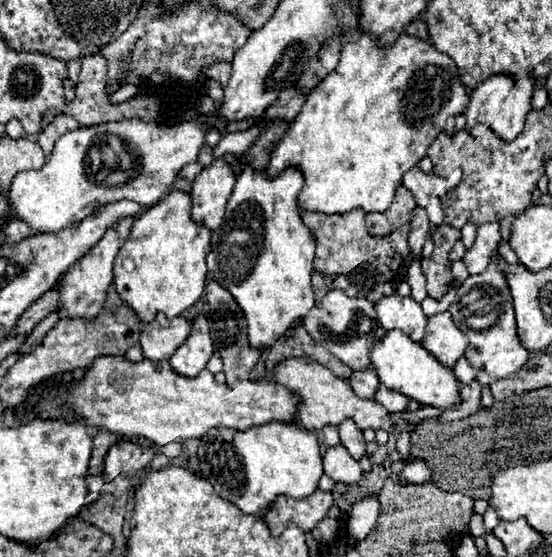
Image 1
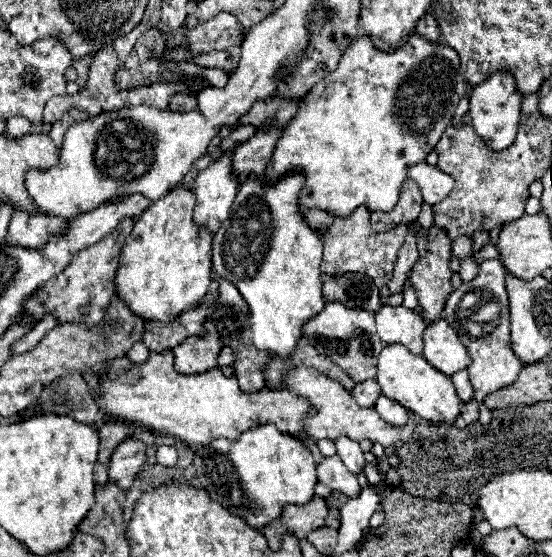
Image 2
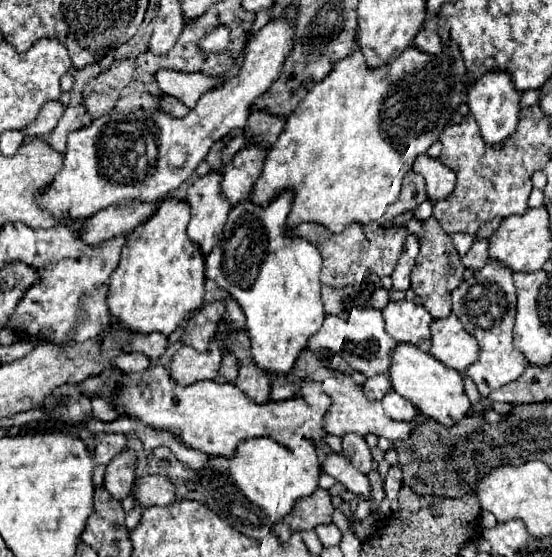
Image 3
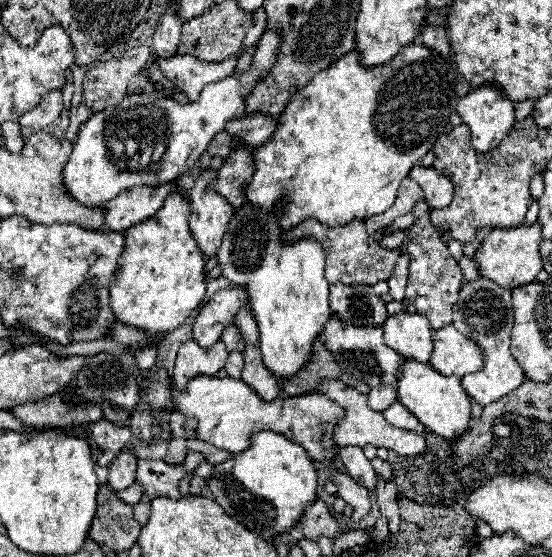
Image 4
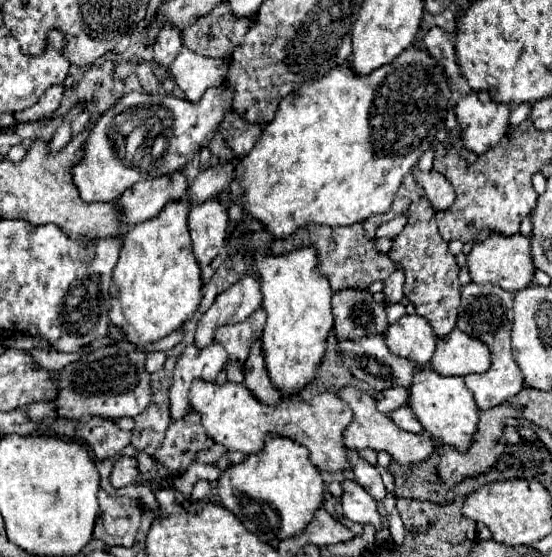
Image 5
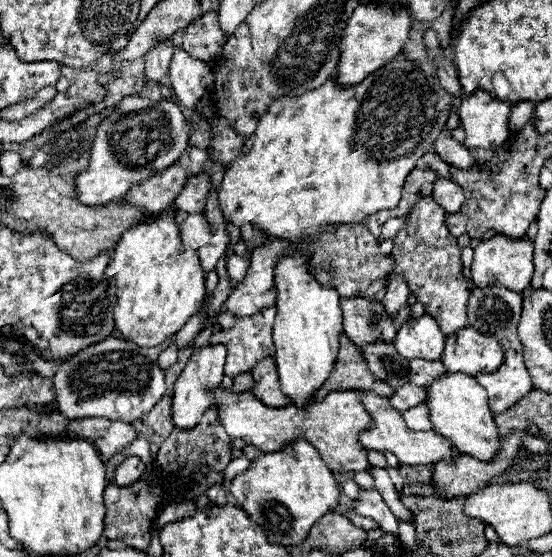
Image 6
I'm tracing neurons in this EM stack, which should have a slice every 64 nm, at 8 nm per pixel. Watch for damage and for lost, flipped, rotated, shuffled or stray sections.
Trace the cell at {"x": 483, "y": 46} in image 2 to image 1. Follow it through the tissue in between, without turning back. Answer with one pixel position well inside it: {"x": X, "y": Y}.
{"x": 526, "y": 20}

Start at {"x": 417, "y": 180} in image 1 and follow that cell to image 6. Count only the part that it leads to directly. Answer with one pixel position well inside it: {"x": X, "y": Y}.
{"x": 448, "y": 195}

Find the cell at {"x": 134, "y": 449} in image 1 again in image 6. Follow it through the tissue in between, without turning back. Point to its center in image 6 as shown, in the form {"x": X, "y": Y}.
{"x": 132, "y": 470}

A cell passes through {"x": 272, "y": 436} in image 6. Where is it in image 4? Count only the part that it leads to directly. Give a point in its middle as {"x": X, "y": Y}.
{"x": 228, "y": 412}

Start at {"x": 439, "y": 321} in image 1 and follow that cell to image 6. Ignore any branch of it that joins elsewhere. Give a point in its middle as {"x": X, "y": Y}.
{"x": 468, "y": 352}

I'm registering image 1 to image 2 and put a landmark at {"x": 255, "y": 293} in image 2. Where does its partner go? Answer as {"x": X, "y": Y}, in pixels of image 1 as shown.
{"x": 249, "y": 299}

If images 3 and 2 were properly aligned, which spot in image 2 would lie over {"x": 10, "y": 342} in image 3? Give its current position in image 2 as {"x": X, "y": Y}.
{"x": 13, "y": 334}

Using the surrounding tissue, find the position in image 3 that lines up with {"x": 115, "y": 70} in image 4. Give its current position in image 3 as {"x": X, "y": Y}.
{"x": 112, "y": 78}

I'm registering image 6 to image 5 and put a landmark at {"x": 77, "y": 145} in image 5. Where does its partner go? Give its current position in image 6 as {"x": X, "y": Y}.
{"x": 70, "y": 148}

